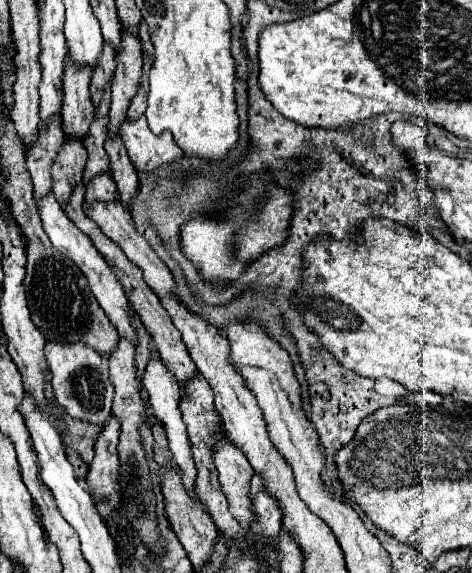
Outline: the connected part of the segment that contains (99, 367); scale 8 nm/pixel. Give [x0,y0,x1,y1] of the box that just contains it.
[45,342,113,424]

